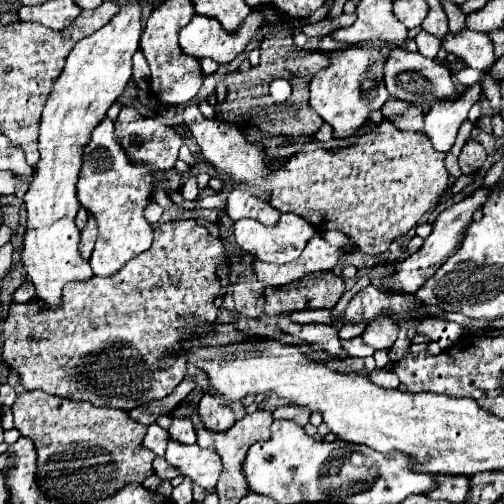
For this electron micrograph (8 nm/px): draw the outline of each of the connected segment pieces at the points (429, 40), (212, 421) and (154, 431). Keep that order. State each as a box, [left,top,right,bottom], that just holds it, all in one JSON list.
[[414,30,442,59],[196,393,236,433],[142,423,168,455]]

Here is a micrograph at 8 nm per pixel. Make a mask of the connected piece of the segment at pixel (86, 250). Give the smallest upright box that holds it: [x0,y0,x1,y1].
[80,215,98,259]

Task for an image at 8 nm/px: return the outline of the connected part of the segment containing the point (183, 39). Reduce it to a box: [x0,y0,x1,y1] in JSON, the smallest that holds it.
[180,11,262,63]

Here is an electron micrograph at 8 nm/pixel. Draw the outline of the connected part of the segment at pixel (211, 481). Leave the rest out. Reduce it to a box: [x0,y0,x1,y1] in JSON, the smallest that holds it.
[166,437,222,491]

